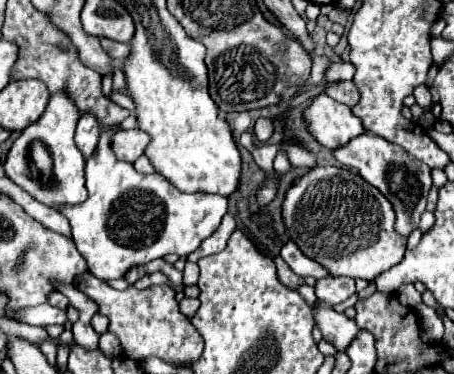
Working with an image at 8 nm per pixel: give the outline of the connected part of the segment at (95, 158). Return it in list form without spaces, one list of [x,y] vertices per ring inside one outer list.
[[[117,124],[101,126],[97,150],[87,158],[89,198],[77,206],[55,206],[73,228],[73,240],[85,258],[87,270],[106,282],[125,277],[131,266],[143,260],[163,258],[167,254],[191,254],[217,230],[227,212],[227,200],[223,196],[187,194],[177,190],[161,174],[141,174],[133,164],[121,162],[111,150],[115,132],[119,132]]]

